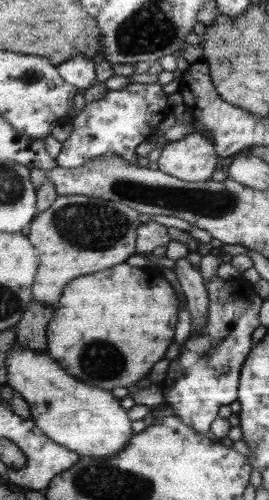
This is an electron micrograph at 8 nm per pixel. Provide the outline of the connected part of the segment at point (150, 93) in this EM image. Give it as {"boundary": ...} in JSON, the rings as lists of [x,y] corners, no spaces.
{"boundary":[[[131,82],[125,89],[119,91],[108,89],[105,97],[87,103],[81,111],[78,111],[73,119],[73,131],[62,143],[61,152],[55,160],[60,167],[74,169],[89,164],[91,159],[111,154],[137,166],[137,153],[133,149],[157,129],[157,125],[165,119],[165,109],[167,95],[163,93],[159,82]]]}

